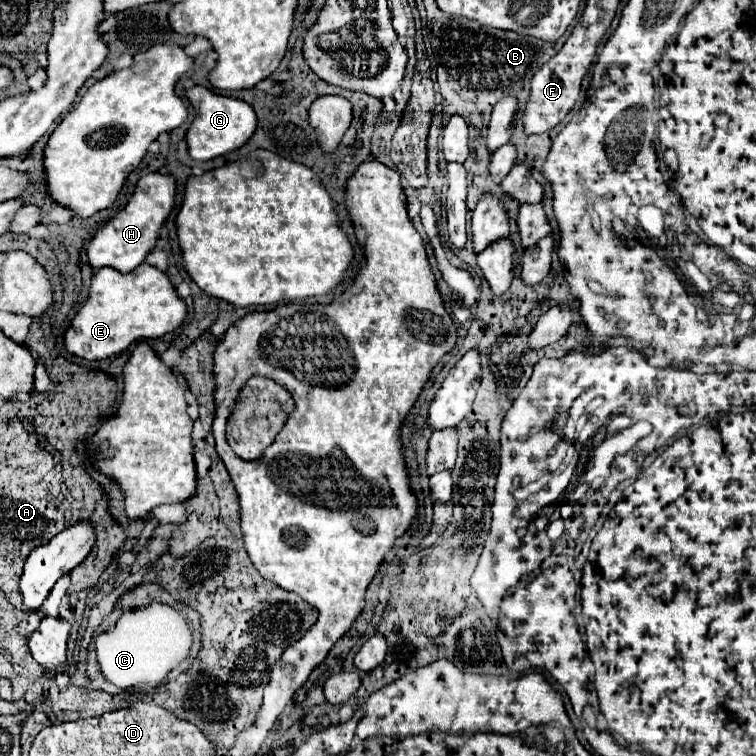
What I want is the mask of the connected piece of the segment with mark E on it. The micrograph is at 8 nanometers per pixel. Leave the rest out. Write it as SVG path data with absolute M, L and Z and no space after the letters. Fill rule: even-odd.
M143 262L129 274L101 268L93 274L89 298L73 318L71 328L65 332L65 346L79 358L103 360L121 354L139 340L159 338L177 330L185 318L187 304L177 296L169 276L157 266Z

